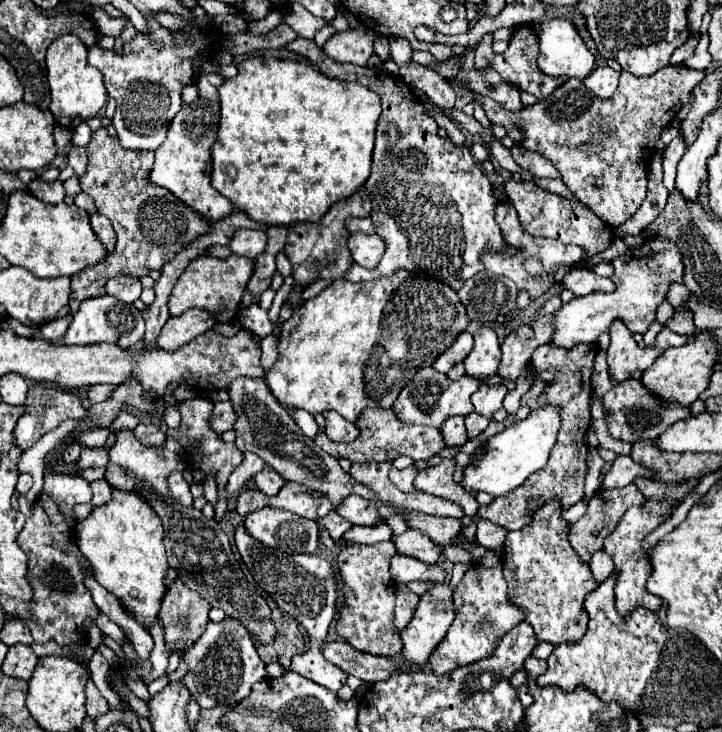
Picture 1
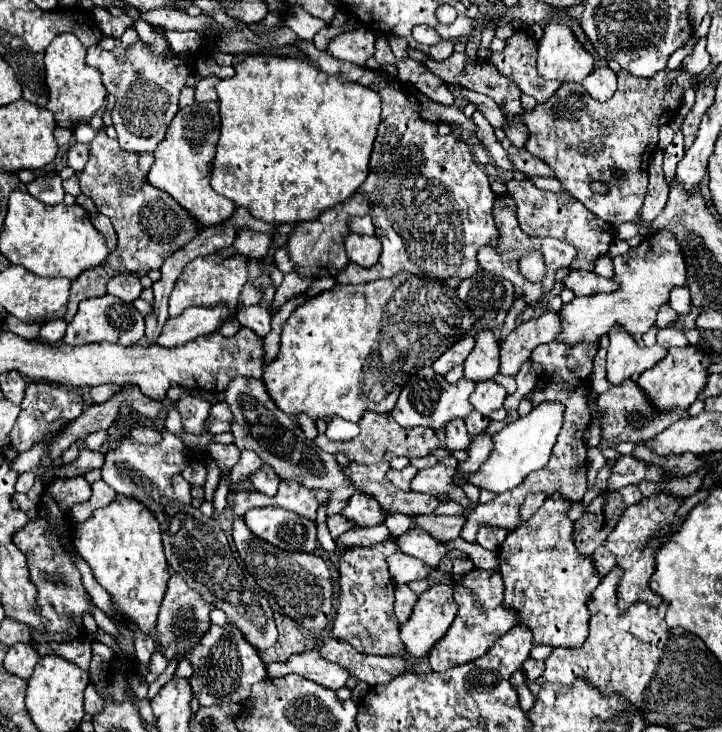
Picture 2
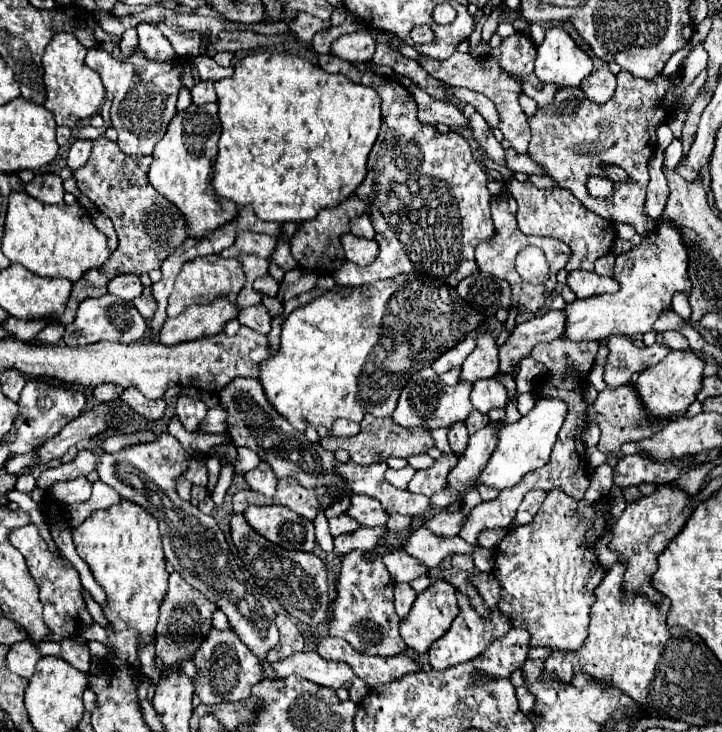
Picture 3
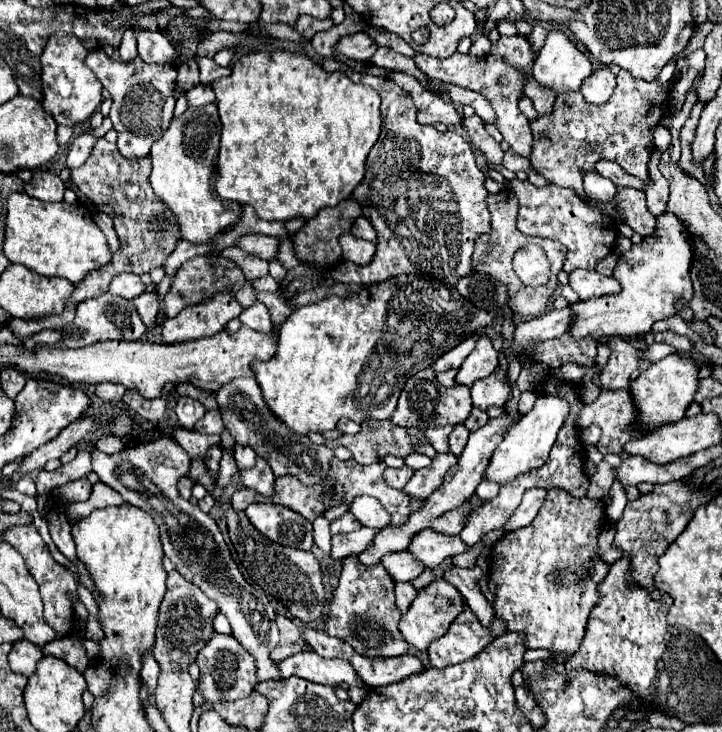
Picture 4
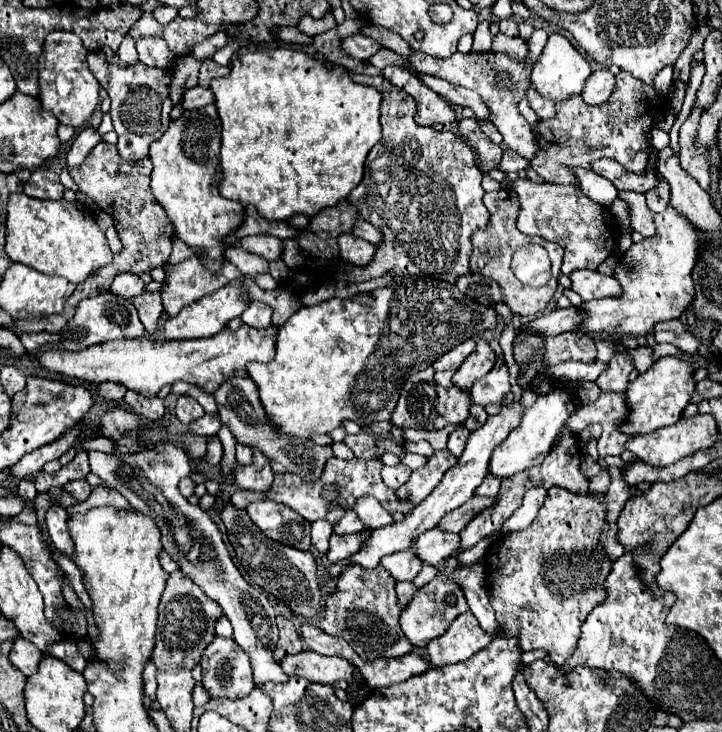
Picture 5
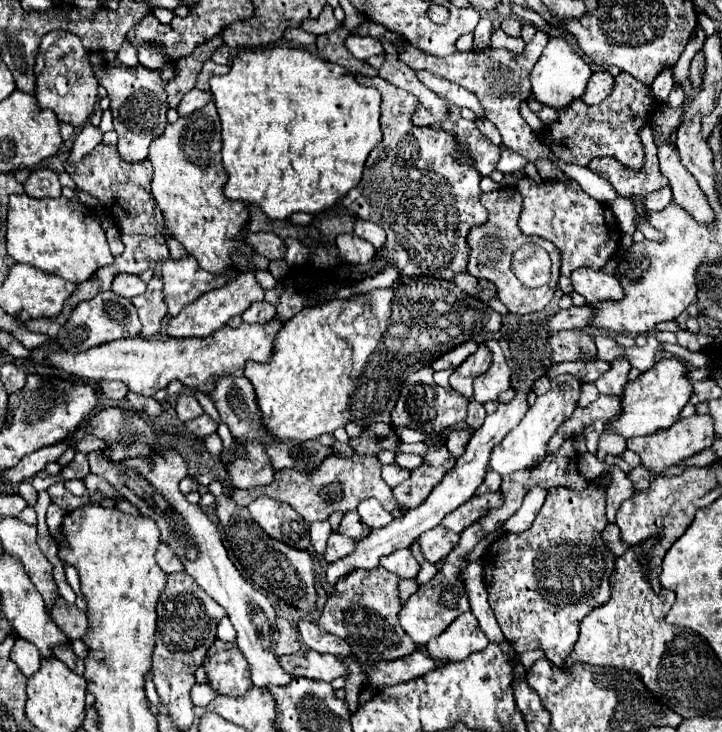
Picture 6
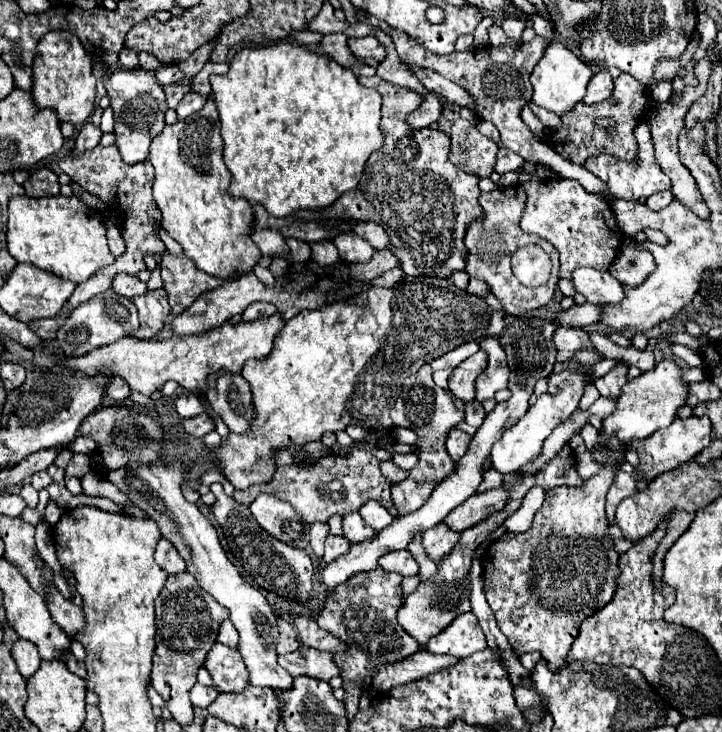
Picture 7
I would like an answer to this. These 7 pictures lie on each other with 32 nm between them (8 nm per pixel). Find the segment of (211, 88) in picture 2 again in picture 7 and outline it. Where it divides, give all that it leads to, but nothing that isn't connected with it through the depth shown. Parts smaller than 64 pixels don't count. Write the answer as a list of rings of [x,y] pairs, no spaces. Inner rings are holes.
[[[194,90],[188,92],[188,94],[182,98],[182,102],[178,104],[178,108],[176,108],[178,118],[182,120],[182,118],[186,118],[186,116],[198,112],[198,110],[206,104],[206,100],[208,100],[208,96],[202,96],[200,92],[194,92]]]

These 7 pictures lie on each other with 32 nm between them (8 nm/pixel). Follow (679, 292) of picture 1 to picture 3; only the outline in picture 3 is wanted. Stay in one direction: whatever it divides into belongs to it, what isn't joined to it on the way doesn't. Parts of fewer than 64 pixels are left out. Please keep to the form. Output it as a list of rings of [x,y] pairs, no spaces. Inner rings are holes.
[[[682,292],[682,294],[674,294],[672,298],[672,310],[682,316],[682,318],[690,318],[690,304],[688,304],[688,296]]]

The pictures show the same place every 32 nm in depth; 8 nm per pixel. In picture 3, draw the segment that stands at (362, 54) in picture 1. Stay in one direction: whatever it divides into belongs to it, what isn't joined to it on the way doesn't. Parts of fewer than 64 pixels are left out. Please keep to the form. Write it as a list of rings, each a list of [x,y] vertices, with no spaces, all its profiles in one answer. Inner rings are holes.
[[[358,30],[352,34],[342,34],[330,46],[330,54],[348,62],[368,62],[374,56],[376,40],[368,30]]]

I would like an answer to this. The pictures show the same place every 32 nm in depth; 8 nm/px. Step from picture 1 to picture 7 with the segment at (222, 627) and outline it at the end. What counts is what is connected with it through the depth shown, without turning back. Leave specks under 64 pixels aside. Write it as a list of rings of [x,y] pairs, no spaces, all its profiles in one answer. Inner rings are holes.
[[[216,642],[206,656],[204,668],[210,672],[218,692],[240,694],[248,686],[248,670],[238,648]]]

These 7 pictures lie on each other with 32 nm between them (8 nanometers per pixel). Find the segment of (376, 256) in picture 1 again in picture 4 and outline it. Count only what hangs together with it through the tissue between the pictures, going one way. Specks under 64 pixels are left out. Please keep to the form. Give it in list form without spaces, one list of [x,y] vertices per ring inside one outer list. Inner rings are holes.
[[[342,234],[340,236],[340,246],[344,252],[344,260],[350,260],[358,266],[366,266],[374,260],[376,254],[376,244],[368,240],[360,240],[352,234]]]

